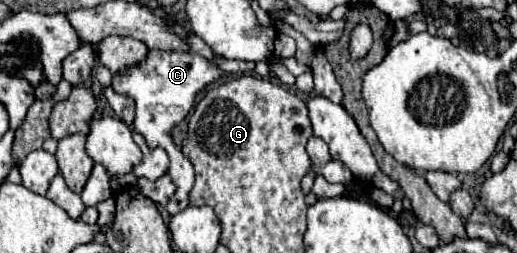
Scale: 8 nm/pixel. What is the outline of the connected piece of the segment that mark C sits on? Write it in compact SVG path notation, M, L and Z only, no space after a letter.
M154 49L148 51L144 61L132 67L126 67L124 73L112 75L112 89L120 95L132 97L136 103L134 131L146 139L148 147L152 149L162 147L170 157L168 173L178 187L176 195L166 205L166 211L170 215L176 215L188 207L188 193L190 193L190 187L194 185L194 167L182 155L180 147L176 147L172 131L194 109L198 93L222 77L228 77L228 73L212 65L208 59L204 59L198 53L176 53L176 51L154 51Z

